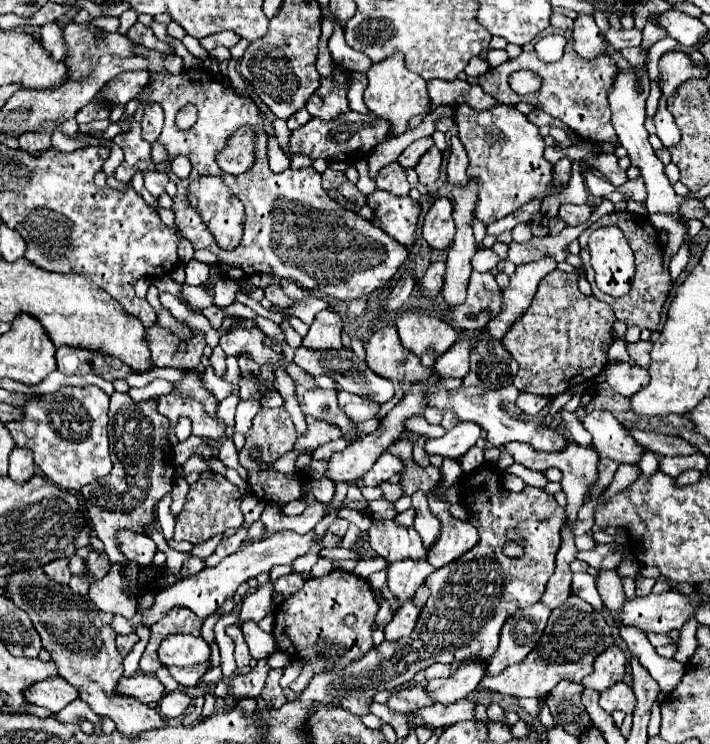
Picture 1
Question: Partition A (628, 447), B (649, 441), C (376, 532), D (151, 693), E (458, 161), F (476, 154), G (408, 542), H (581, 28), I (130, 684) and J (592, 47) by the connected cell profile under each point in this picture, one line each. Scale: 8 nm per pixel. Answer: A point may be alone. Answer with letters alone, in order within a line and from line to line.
A
B
C G
D I
E
F
H J

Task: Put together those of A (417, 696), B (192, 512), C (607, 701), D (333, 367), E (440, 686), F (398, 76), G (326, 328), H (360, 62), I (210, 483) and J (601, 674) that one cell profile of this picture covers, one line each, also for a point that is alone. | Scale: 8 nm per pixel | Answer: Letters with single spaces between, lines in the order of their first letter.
A
B I
C
D
E
F
G
H
J

